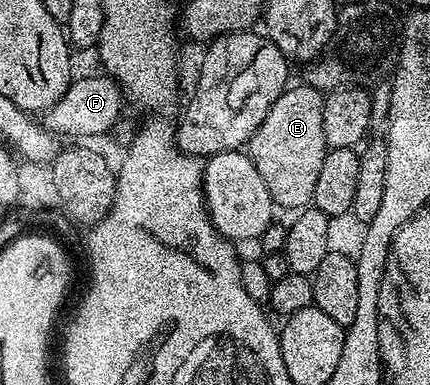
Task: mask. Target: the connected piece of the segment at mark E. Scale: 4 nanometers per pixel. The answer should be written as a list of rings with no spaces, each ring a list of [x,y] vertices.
[[[289,85],[282,96],[274,100],[270,112],[266,112],[266,120],[258,124],[258,132],[254,132],[246,147],[254,168],[258,168],[258,176],[262,176],[262,180],[266,180],[266,188],[270,188],[273,203],[277,207],[285,206],[291,212],[312,206],[318,172],[329,152],[326,136],[322,132],[325,95],[313,86],[299,85]]]

